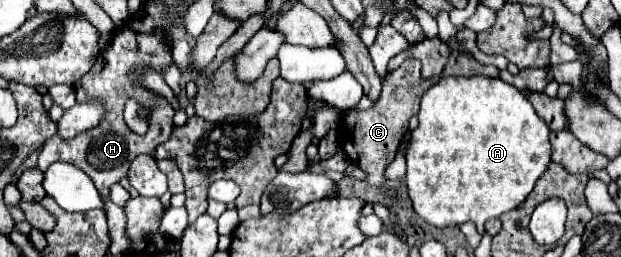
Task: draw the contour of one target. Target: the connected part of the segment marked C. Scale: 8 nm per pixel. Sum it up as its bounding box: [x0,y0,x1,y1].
[340,58,436,186]

